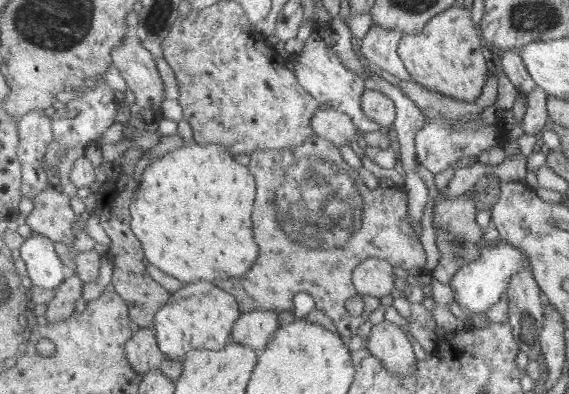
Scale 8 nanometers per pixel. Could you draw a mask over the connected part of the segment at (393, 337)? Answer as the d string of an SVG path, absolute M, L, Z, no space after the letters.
M384 320L374 325L363 346L379 357L384 367L396 375L410 377L418 371L414 347L408 335L397 324Z

